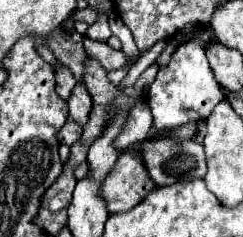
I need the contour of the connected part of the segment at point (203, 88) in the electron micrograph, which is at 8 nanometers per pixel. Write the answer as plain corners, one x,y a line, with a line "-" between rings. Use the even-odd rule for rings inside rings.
185,43
175,49
171,63
159,69
155,83
151,83
147,89
145,99
153,113
153,129
155,133
163,135
187,123
207,119
213,107
223,99
223,93
219,91
219,83
213,77
213,71
209,67
203,47
199,43

